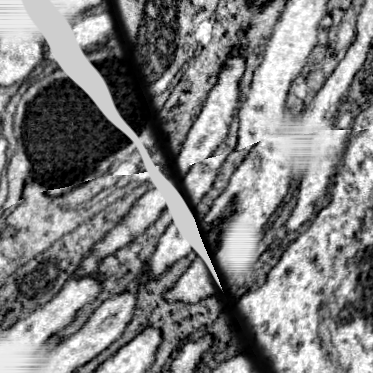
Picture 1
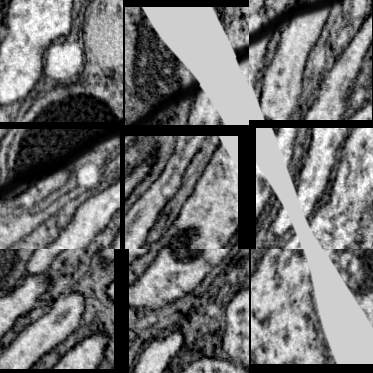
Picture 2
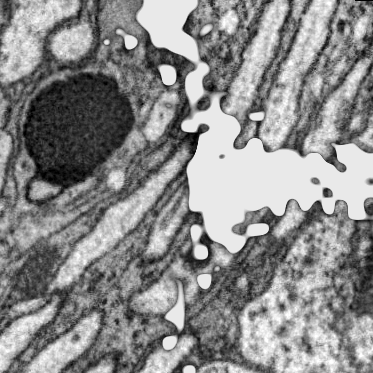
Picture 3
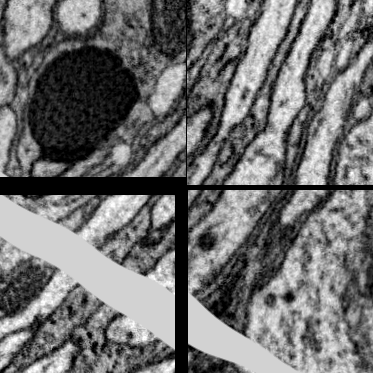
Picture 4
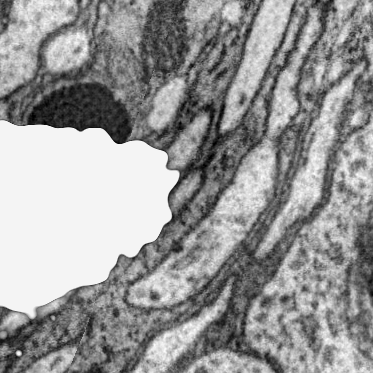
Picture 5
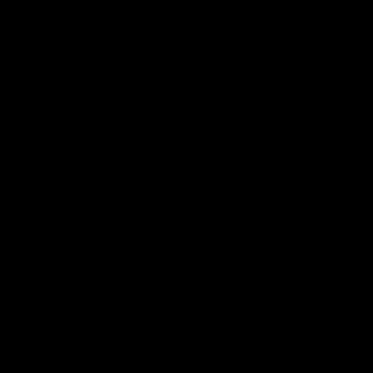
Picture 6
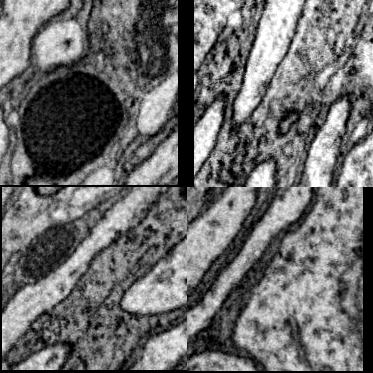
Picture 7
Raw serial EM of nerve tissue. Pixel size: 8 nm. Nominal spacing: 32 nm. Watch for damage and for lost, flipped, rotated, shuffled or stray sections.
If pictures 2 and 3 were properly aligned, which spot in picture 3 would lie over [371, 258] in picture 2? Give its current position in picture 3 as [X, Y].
[364, 278]

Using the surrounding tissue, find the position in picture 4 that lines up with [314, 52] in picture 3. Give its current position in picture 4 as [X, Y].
[324, 30]

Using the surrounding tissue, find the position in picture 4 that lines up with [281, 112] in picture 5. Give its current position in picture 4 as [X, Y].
[286, 104]

